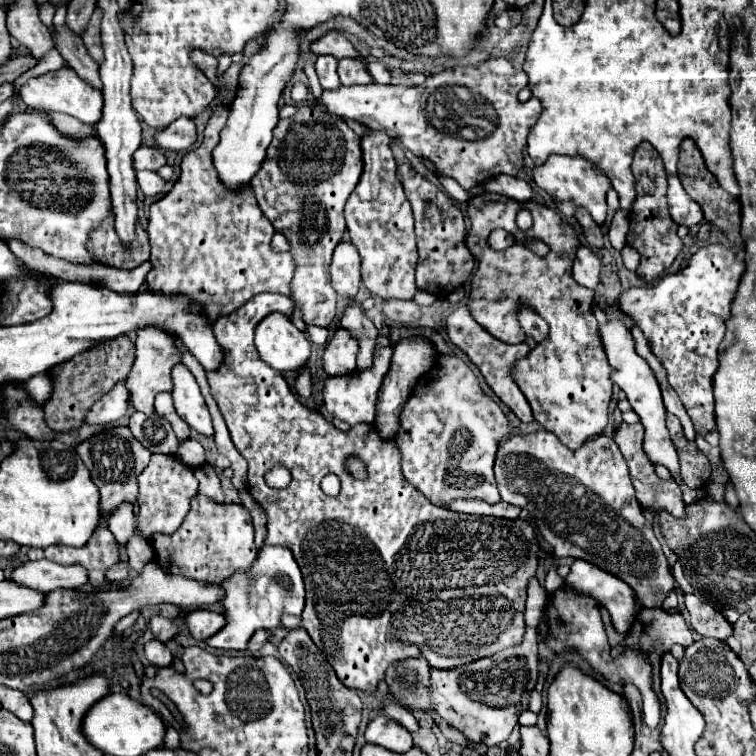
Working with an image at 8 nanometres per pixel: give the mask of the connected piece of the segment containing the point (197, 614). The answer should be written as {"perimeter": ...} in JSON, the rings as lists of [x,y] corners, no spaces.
{"perimeter":[[[197,609],[197,611],[191,611],[187,615],[187,627],[189,627],[191,635],[195,639],[201,639],[201,641],[215,635],[223,625],[225,625],[225,617],[221,613],[215,613],[215,611]]]}

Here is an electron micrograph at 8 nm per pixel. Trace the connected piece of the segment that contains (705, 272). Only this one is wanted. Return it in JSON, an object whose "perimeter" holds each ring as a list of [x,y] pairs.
{"perimeter":[[[715,243],[701,247],[687,263],[685,269],[677,273],[669,273],[663,279],[657,281],[657,285],[651,287],[633,287],[629,291],[623,291],[617,297],[617,307],[621,313],[629,315],[635,325],[643,331],[645,339],[649,341],[649,347],[653,355],[663,363],[667,371],[669,385],[675,389],[675,393],[681,397],[697,433],[709,443],[717,445],[719,443],[719,433],[715,425],[715,413],[713,413],[713,375],[719,367],[719,345],[725,337],[725,321],[731,317],[731,301],[737,293],[739,279],[745,271],[745,263],[739,261],[733,253],[733,249]]]}

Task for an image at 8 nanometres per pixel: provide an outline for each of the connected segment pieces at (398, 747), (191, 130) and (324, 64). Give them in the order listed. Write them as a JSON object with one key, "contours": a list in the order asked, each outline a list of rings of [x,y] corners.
{"contours":[[[[377,715],[367,725],[365,739],[367,739],[367,743],[381,745],[381,747],[395,751],[395,753],[407,753],[413,747],[411,733],[387,715]]],[[[185,117],[173,121],[169,127],[161,129],[155,135],[155,143],[163,151],[183,151],[183,149],[189,149],[195,141],[197,141],[195,123],[193,119],[185,119]]],[[[331,55],[317,57],[315,71],[323,89],[337,89],[337,85],[341,85],[337,79],[337,59],[333,59]]]]}

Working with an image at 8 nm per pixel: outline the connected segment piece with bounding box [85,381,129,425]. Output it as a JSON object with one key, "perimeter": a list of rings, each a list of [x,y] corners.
{"perimeter":[[[125,381],[117,383],[117,387],[113,387],[113,391],[109,391],[101,401],[97,401],[89,413],[85,415],[85,423],[89,425],[105,425],[105,423],[115,423],[117,419],[121,419],[127,413],[129,407],[129,397],[127,397],[127,389],[125,389]]]}

